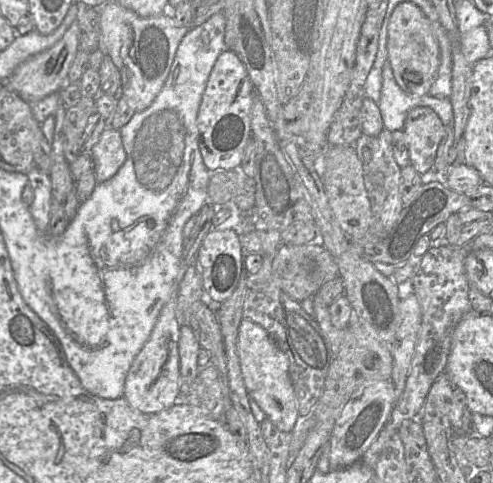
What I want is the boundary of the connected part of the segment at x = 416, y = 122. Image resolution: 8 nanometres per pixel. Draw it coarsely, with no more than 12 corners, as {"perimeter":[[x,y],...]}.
{"perimeter":[[428,106],[407,113],[410,165],[432,170],[445,125]]}

